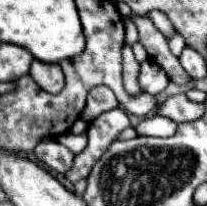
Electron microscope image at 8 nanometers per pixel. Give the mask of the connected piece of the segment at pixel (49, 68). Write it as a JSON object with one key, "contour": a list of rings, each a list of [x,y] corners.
{"contour":[[[32,61],[30,77],[48,93],[58,93],[64,87],[64,75],[60,65],[50,65],[42,61]]]}

